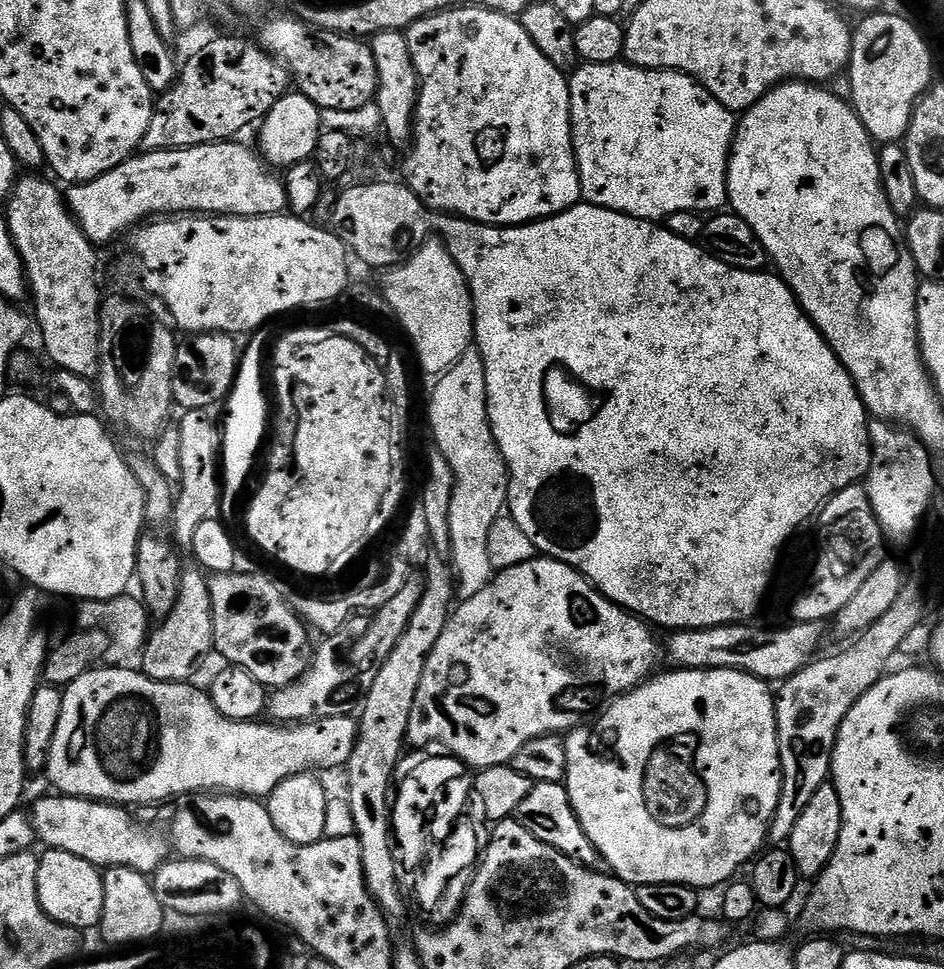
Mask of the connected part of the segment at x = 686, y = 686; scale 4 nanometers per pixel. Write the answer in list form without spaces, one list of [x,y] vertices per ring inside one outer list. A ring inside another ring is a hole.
[[[682,668],[671,671],[664,673],[661,671],[633,688],[631,692],[617,696],[591,721],[592,725],[589,723],[587,726],[573,728],[571,732],[567,733],[564,741],[566,746],[564,784],[568,790],[570,802],[578,814],[578,822],[582,822],[582,830],[586,830],[586,838],[590,838],[590,842],[594,842],[600,860],[612,867],[609,869],[611,875],[616,879],[633,886],[685,884],[697,890],[716,887],[719,889],[735,877],[732,875],[744,863],[747,865],[761,855],[772,825],[772,819],[776,817],[778,798],[782,787],[780,743],[776,733],[776,697],[773,689],[768,689],[771,688],[769,681],[760,680],[757,676],[751,676],[742,670],[723,668],[722,670],[703,672],[693,668]]]

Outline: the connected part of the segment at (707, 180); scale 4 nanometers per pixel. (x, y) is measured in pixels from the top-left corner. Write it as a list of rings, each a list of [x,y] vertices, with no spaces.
[[[627,62],[584,64],[571,73],[568,89],[572,111],[572,145],[576,147],[576,165],[580,171],[580,195],[587,203],[653,222],[663,221],[679,212],[716,214],[723,209],[720,207],[728,204],[728,159],[732,157],[732,139],[736,136],[738,120],[729,108],[722,106],[722,102],[710,95],[697,80],[690,78],[685,72],[636,68]]]

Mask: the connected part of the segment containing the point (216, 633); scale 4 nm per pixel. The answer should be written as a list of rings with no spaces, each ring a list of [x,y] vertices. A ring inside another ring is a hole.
[[[237,570],[209,575],[207,582],[212,603],[212,643],[215,651],[228,659],[225,661],[229,665],[246,669],[269,690],[285,688],[309,671],[314,655],[313,645],[308,645],[309,629],[287,603],[284,605],[284,596],[270,577]]]

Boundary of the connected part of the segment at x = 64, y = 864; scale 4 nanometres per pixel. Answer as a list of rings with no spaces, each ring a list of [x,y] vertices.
[[[48,850],[39,857],[38,898],[42,910],[51,920],[65,924],[67,928],[95,929],[102,918],[104,901],[104,878],[96,865],[78,858],[74,854]]]

